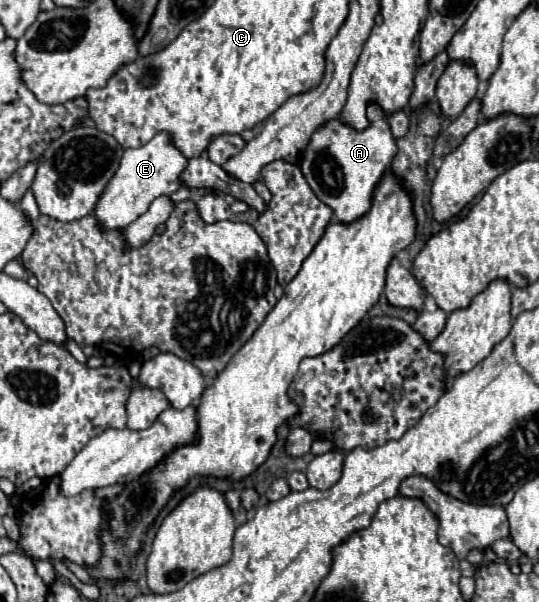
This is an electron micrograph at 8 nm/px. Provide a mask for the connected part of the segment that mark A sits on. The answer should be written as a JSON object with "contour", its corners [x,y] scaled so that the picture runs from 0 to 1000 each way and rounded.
{"contour":[[[685,174],[681,194],[688,198],[688,208],[677,218],[659,218],[636,208],[629,198],[603,204],[577,224],[570,251],[558,264],[558,284],[588,331],[614,344],[622,364],[640,374],[685,354],[696,311],[725,281],[737,257],[733,231],[711,184],[703,184],[696,174]]]}

